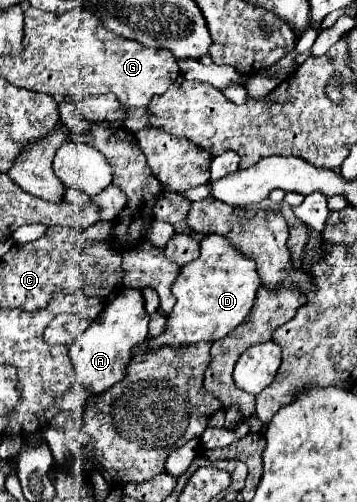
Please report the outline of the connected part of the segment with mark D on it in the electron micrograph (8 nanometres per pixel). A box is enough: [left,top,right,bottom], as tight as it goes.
[132,235,262,355]

